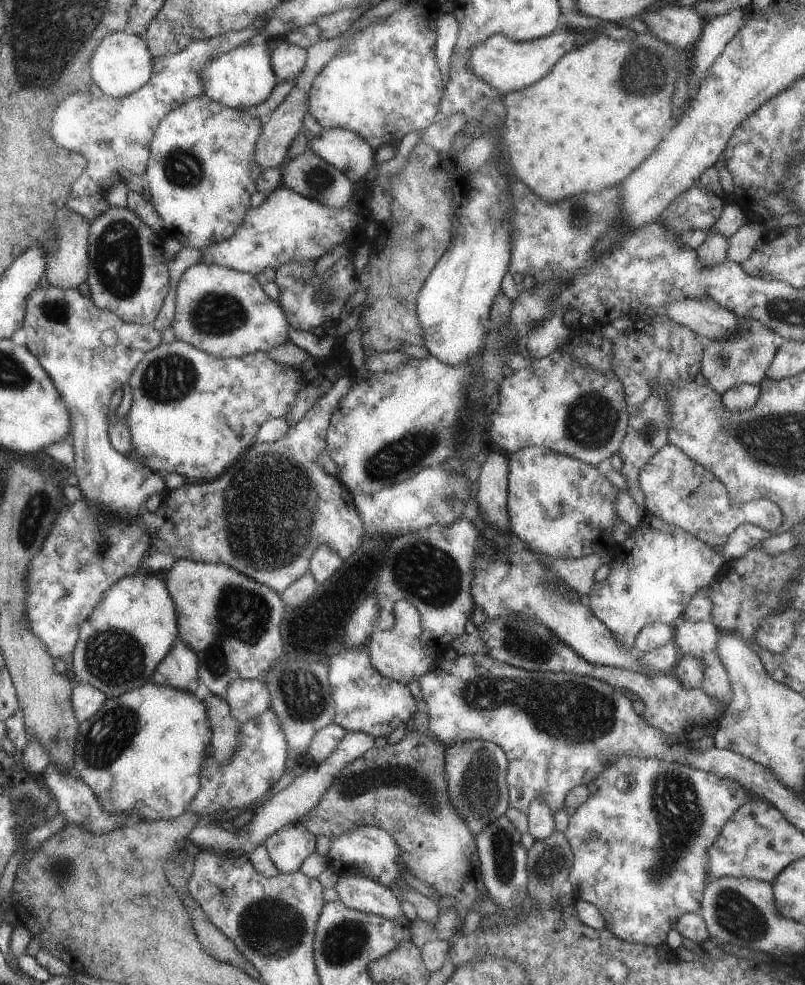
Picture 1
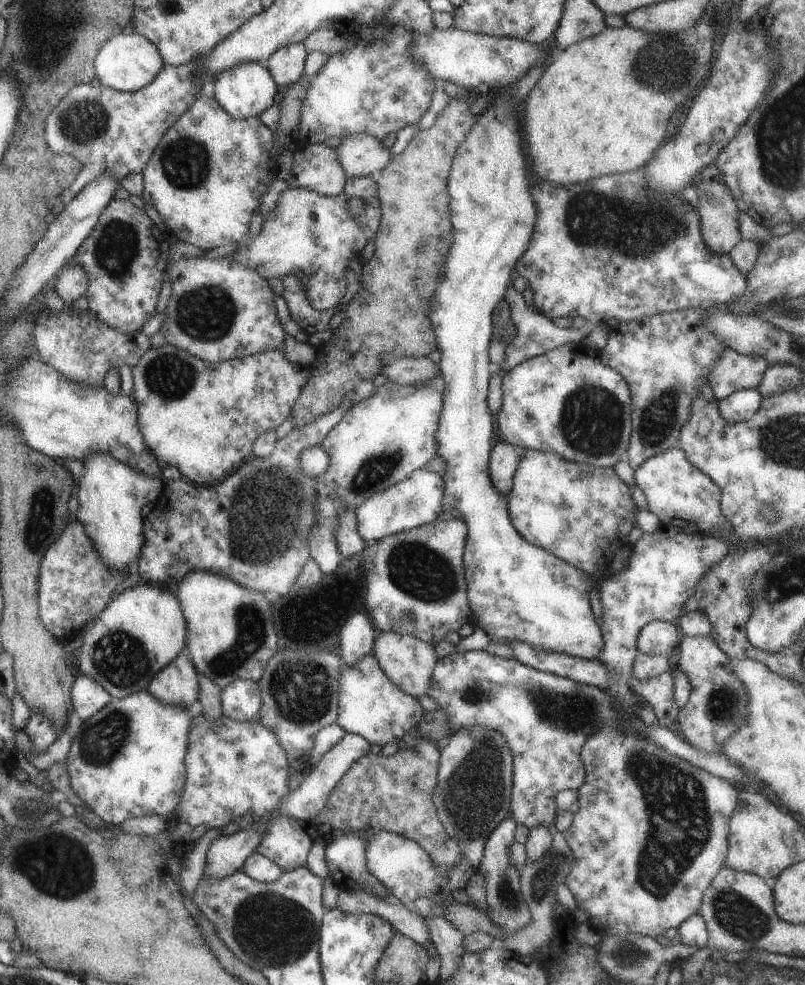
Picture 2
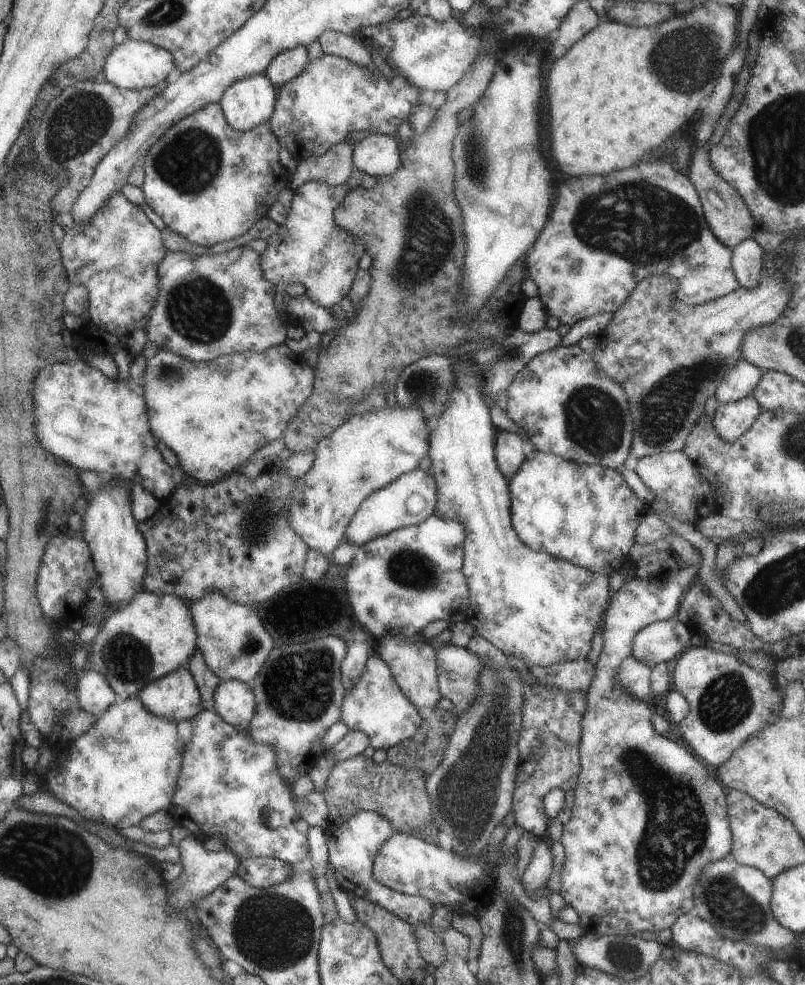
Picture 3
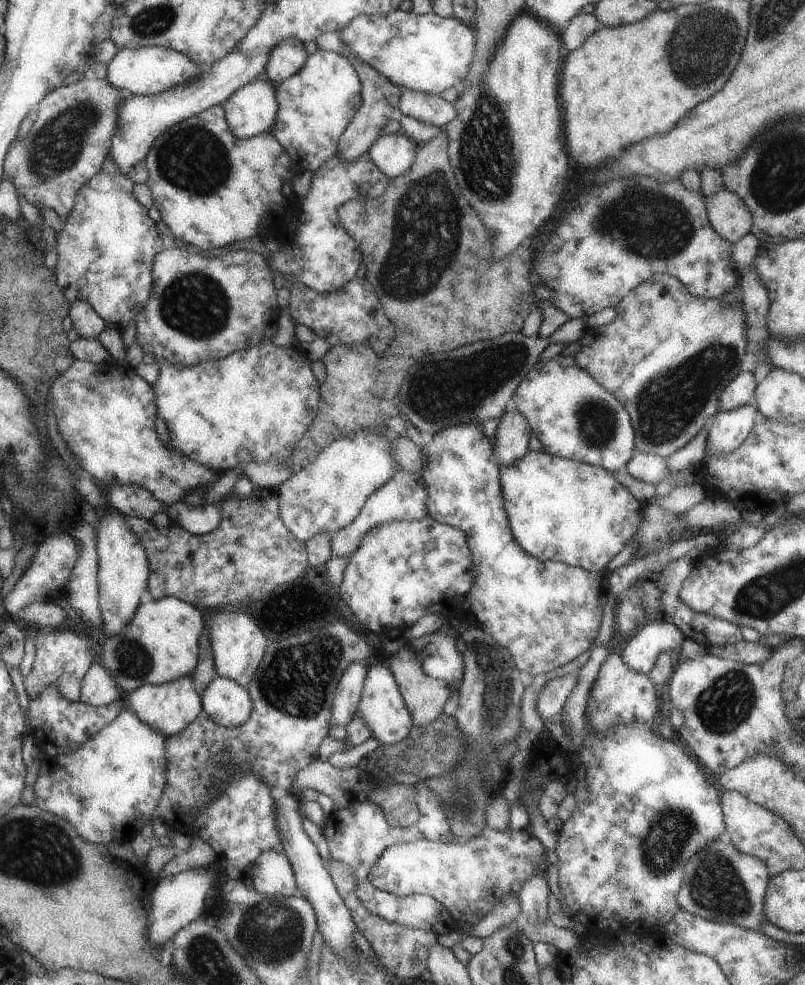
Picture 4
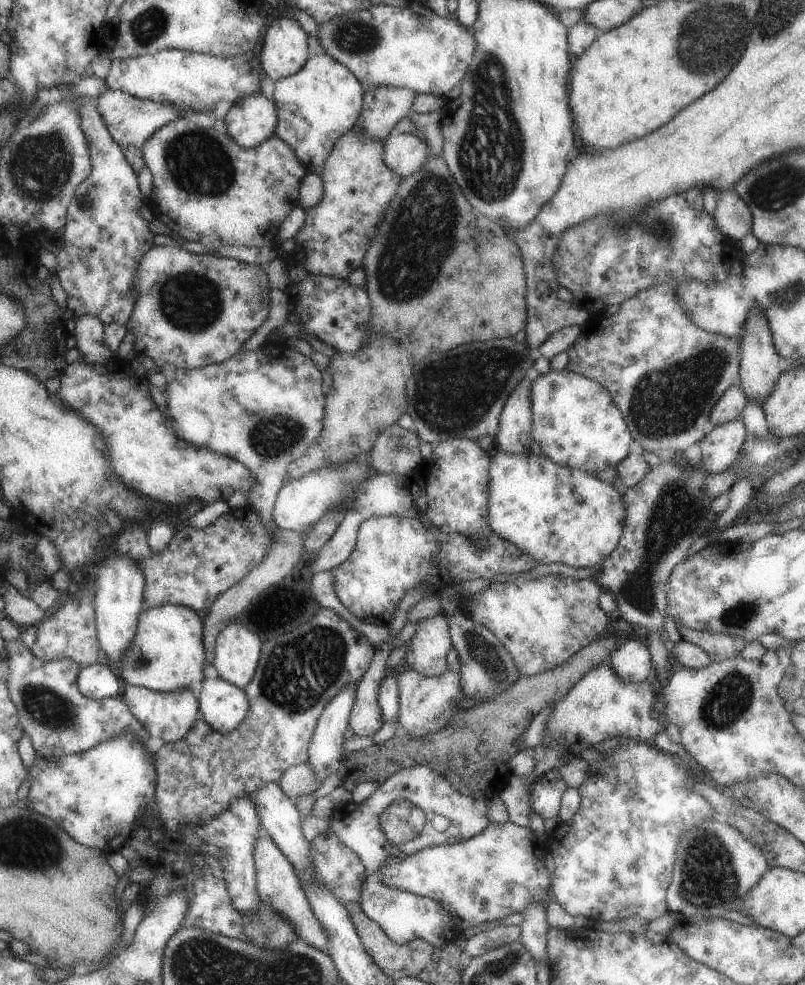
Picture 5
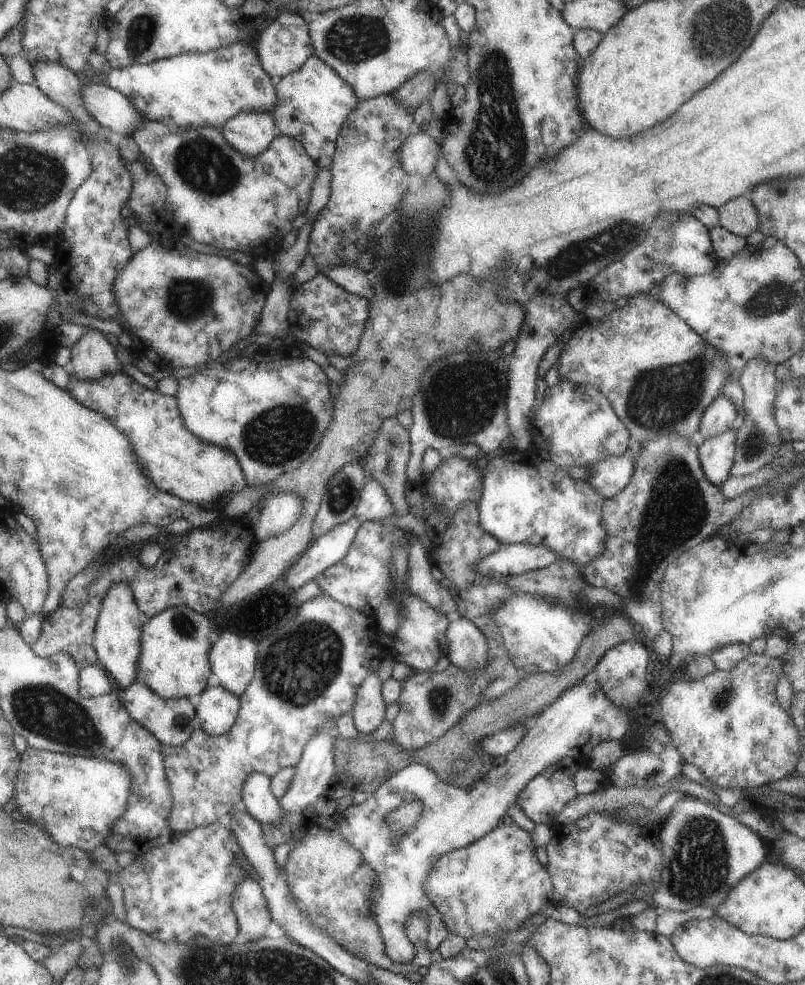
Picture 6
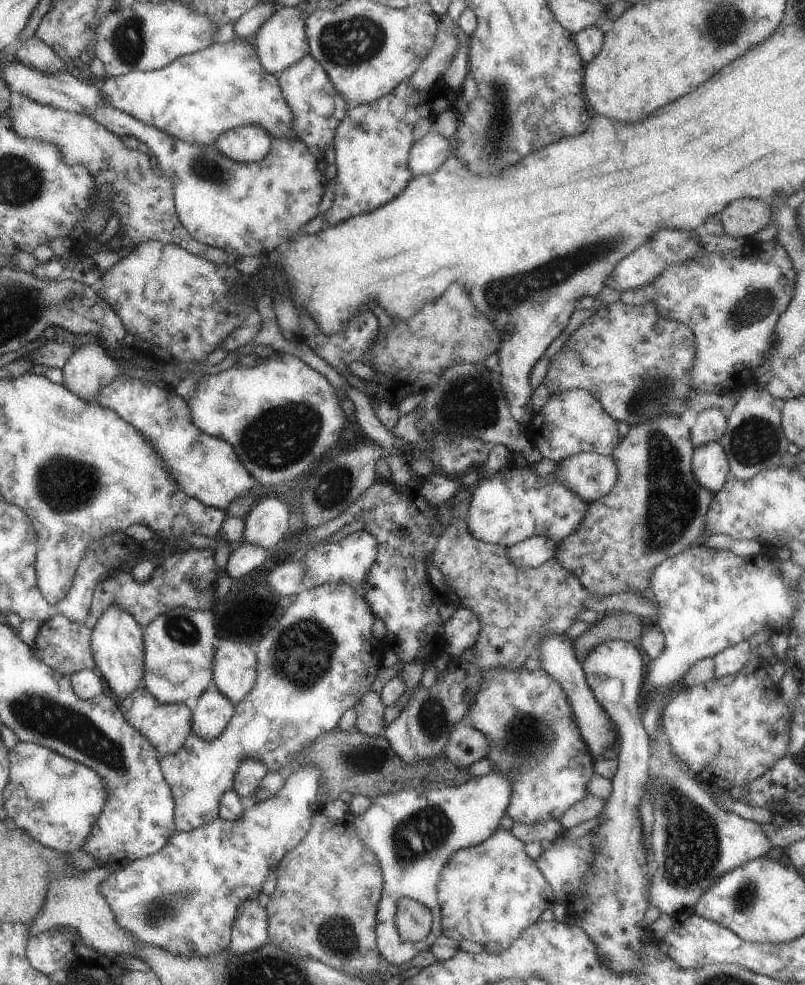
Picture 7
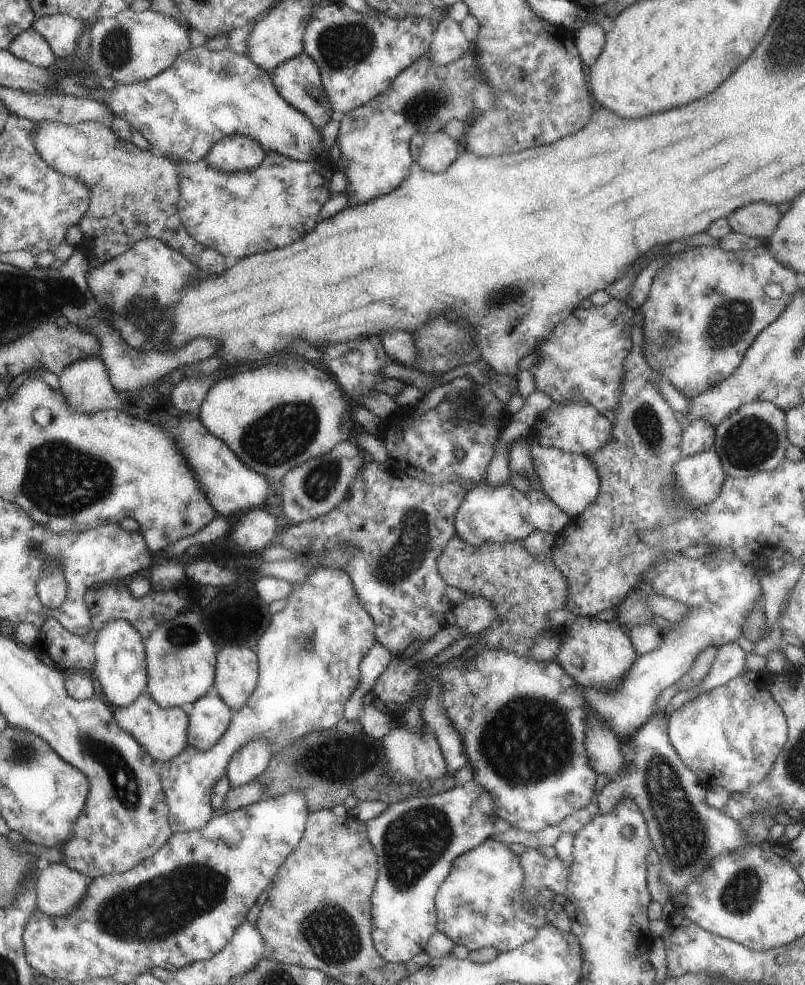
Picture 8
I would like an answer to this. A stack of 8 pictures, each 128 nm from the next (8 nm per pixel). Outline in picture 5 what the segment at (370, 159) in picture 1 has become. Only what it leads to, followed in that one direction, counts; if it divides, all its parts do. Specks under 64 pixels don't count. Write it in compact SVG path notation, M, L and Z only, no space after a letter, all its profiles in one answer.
M392 131L383 142L383 164L401 178L417 172L430 154L419 134Z

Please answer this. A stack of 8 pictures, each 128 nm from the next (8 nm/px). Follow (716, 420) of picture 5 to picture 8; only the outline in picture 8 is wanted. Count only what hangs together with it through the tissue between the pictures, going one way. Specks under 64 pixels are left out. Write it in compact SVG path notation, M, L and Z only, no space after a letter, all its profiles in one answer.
M697 418L695 422L691 422L680 433L677 446L679 446L681 458L687 458L687 456L709 449L713 444L714 434L714 426L705 422L703 418Z

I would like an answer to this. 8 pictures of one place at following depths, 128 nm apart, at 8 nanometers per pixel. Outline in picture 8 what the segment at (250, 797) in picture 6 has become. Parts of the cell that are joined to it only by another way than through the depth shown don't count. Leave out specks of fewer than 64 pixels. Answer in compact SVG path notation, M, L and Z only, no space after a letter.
M251 740L231 756L225 766L225 778L231 787L253 781L267 768L270 752L263 740Z

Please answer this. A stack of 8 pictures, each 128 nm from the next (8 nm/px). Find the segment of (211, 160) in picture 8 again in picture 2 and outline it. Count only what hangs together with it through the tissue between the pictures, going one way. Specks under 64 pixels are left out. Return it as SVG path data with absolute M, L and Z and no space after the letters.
M241 62L231 70L223 70L211 78L213 98L231 118L257 118L263 110L267 110L273 100L280 95L279 87L271 80L265 63Z

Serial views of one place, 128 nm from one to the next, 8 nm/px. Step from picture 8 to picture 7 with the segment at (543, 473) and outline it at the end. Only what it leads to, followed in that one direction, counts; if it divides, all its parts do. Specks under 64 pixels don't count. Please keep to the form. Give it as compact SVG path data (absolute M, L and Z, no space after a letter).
M577 452L559 460L553 474L565 488L588 503L605 496L617 480L611 455L590 452Z

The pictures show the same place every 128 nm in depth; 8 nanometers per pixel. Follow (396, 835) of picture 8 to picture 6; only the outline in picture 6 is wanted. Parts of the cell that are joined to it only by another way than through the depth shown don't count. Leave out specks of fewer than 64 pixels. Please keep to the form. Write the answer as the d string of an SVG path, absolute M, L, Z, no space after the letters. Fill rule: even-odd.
M591 670L579 682L565 689L533 719L517 746L505 754L501 765L491 768L473 786L457 788L445 784L437 778L436 772L423 764L410 764L387 778L361 804L351 805L337 813L339 834L361 853L377 876L369 892L369 914L377 923L385 954L391 962L409 962L415 954L414 946L403 932L407 918L413 914L423 914L427 918L427 950L435 951L439 942L448 935L442 914L423 892L427 872L441 854L471 844L491 832L501 822L507 807L515 802L525 783L561 756L577 754L586 757L601 741L619 741L630 726L640 727L639 718L634 719L632 712L622 713L621 708L601 692L595 680L595 673ZM405 802L421 802L421 814L413 830L399 842L393 842L389 826L383 818L387 812Z

